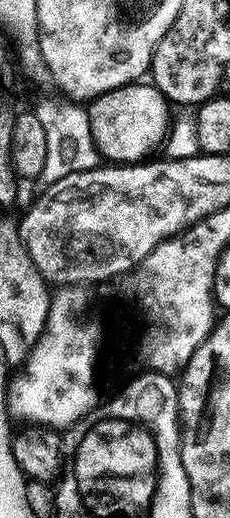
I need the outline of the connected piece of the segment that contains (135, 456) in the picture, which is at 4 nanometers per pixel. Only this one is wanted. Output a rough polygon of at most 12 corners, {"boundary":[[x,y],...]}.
{"boundary":[[98,419],[68,458],[70,474],[156,475],[159,432]]}

